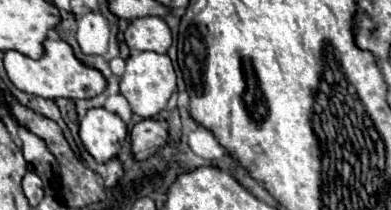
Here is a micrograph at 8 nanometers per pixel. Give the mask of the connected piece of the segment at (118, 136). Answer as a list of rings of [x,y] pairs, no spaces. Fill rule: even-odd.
[[[100,107],[86,113],[86,117],[80,121],[78,135],[84,151],[92,155],[96,163],[108,163],[120,151],[128,129],[118,115]]]

